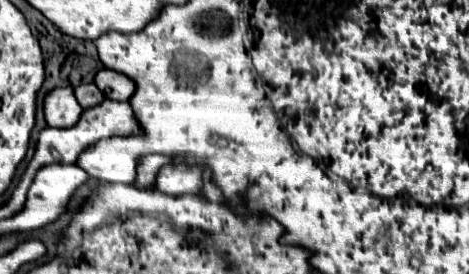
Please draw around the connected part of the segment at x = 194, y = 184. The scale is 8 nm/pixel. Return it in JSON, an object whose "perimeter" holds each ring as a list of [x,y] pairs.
{"perimeter":[[[169,165],[157,177],[157,189],[173,197],[185,193],[199,193],[201,187],[203,187],[203,179],[189,175],[187,167]]]}

